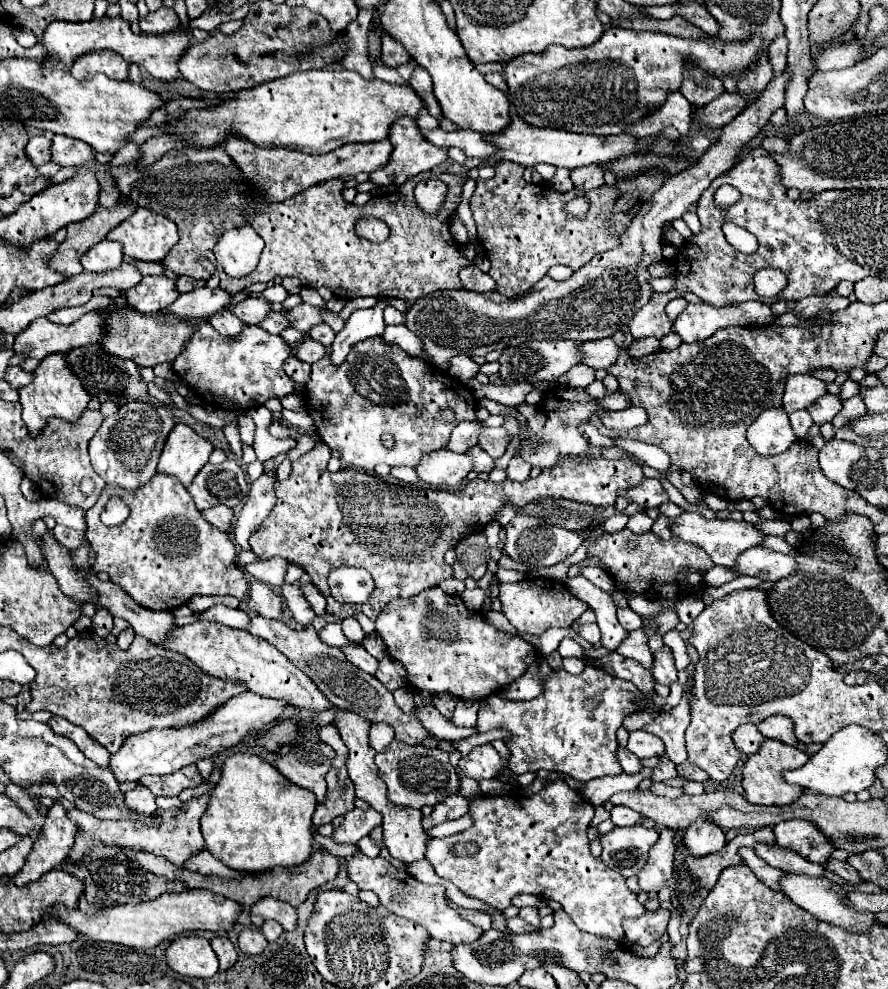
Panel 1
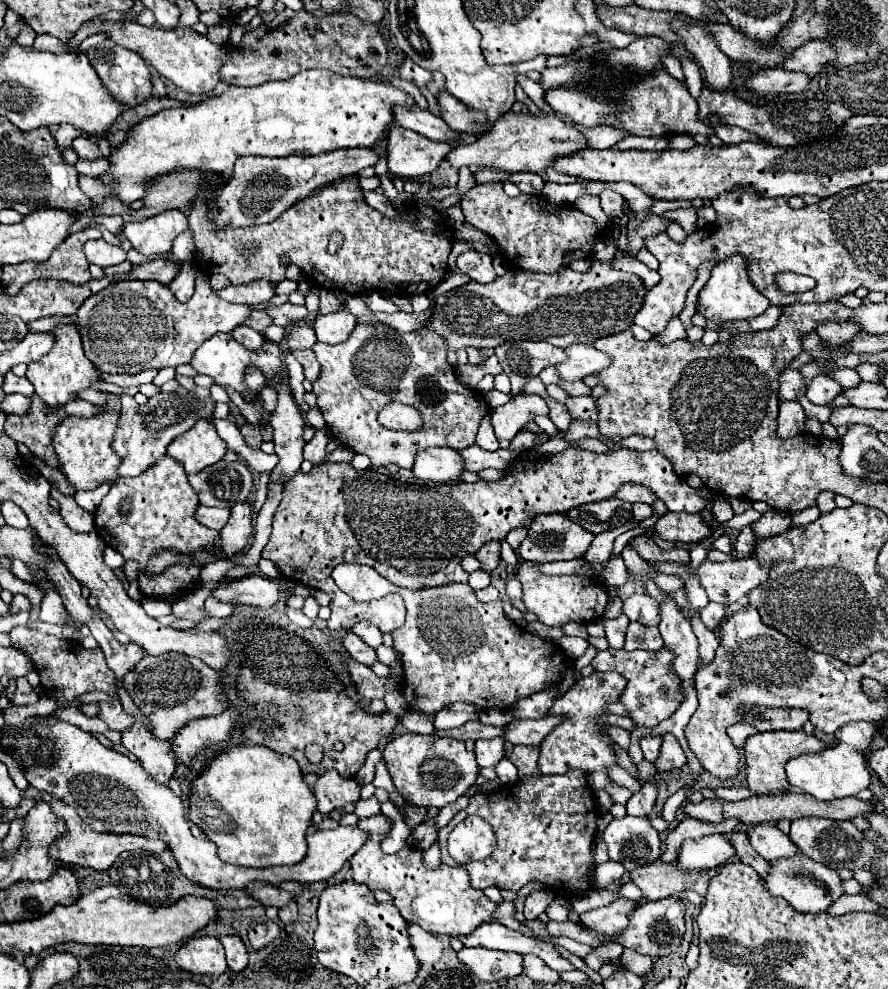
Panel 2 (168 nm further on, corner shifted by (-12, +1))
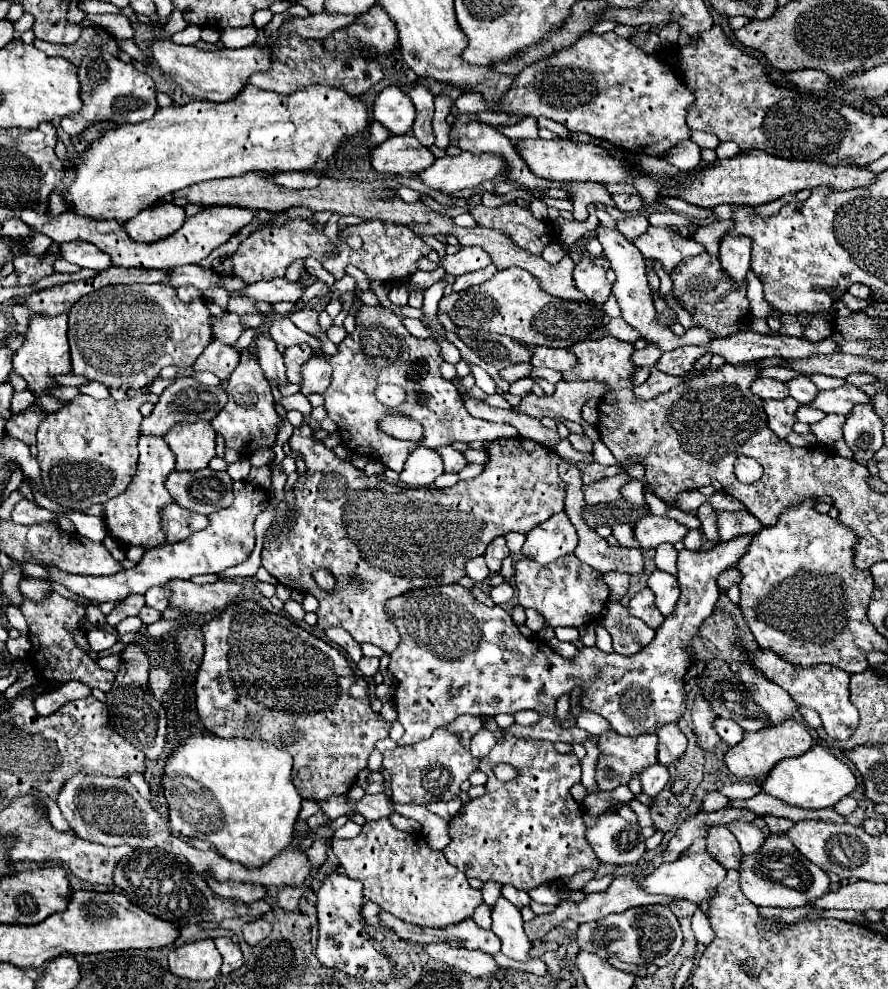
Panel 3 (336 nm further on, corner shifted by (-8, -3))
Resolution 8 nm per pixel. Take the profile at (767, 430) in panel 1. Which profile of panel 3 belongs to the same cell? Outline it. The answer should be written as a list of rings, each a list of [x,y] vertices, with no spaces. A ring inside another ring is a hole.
[[[786,397],[782,401],[764,401],[764,411],[768,415],[768,427],[780,437],[788,437],[792,433],[792,425],[796,423],[796,409],[800,403],[794,397]]]

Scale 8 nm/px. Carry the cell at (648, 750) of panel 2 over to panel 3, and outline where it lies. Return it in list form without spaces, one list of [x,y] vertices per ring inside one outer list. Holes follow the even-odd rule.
[[[614,731],[600,735],[600,757],[598,757],[598,767],[596,767],[596,783],[600,791],[612,791],[618,785],[628,785],[632,773],[640,773],[646,767],[656,763],[656,735],[638,735],[638,737],[622,737]]]

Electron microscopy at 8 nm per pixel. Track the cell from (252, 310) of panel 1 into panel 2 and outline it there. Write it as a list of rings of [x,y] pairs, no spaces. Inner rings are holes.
[[[198,271],[196,291],[188,303],[180,303],[168,285],[156,281],[128,279],[108,285],[86,299],[76,311],[76,327],[82,337],[84,355],[102,373],[140,373],[190,363],[194,351],[216,333],[230,333],[242,325],[252,309],[248,305],[224,303],[208,285],[208,275]]]

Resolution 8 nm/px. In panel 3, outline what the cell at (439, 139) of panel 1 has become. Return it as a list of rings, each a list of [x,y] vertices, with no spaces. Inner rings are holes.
[[[386,87],[374,101],[374,119],[380,121],[390,135],[410,133],[416,121],[416,107],[398,87]]]

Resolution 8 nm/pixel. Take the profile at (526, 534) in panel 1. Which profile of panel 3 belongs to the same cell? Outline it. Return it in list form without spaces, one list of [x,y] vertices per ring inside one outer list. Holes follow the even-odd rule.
[[[566,513],[552,515],[538,527],[534,527],[524,541],[522,555],[526,559],[538,561],[542,565],[556,561],[568,553],[574,553],[578,545],[578,535]]]

